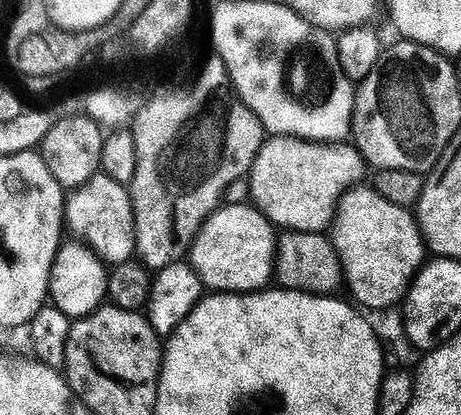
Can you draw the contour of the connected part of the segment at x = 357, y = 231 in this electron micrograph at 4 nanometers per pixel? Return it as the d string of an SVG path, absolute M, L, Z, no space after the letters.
M373 188L360 189L349 189L337 203L332 243L341 262L344 286L350 289L349 297L359 307L386 310L405 299L428 250L415 215L409 209L389 203Z

